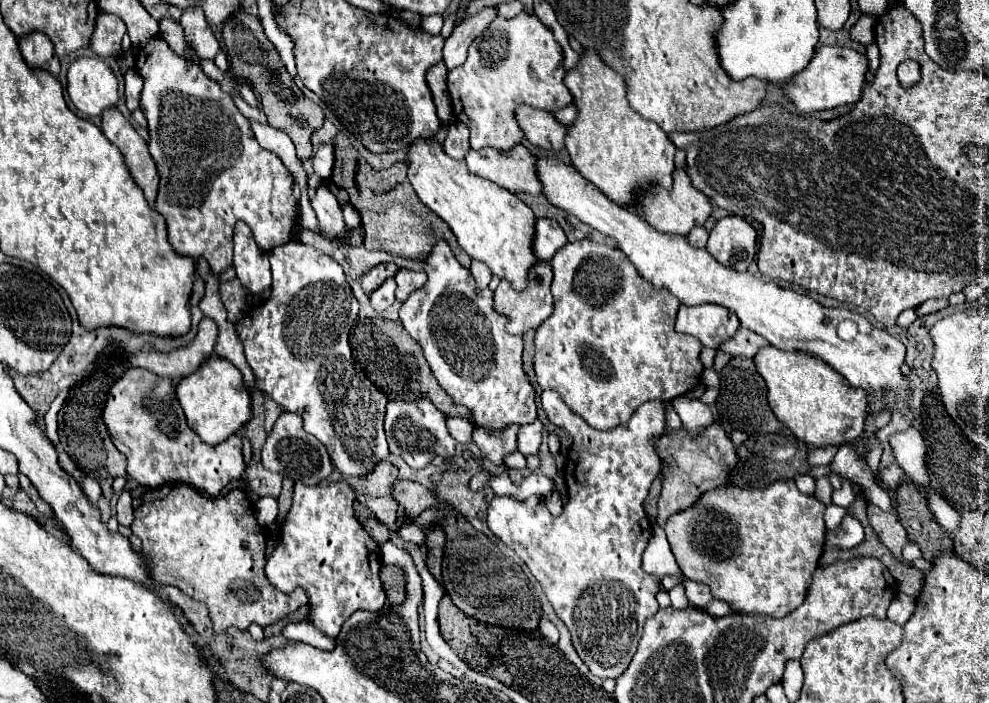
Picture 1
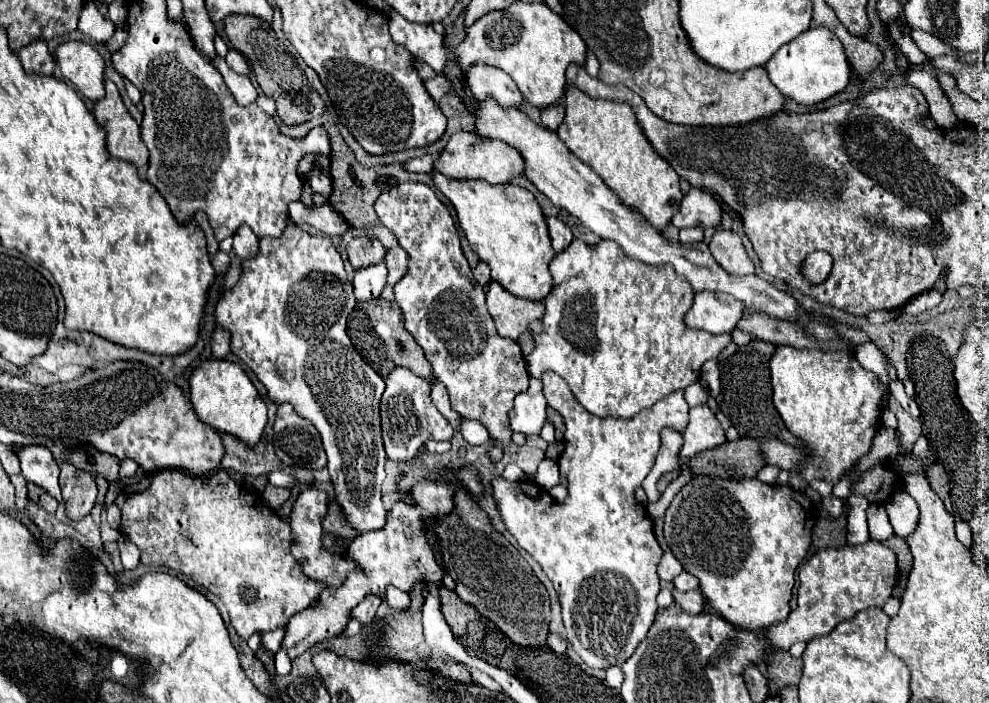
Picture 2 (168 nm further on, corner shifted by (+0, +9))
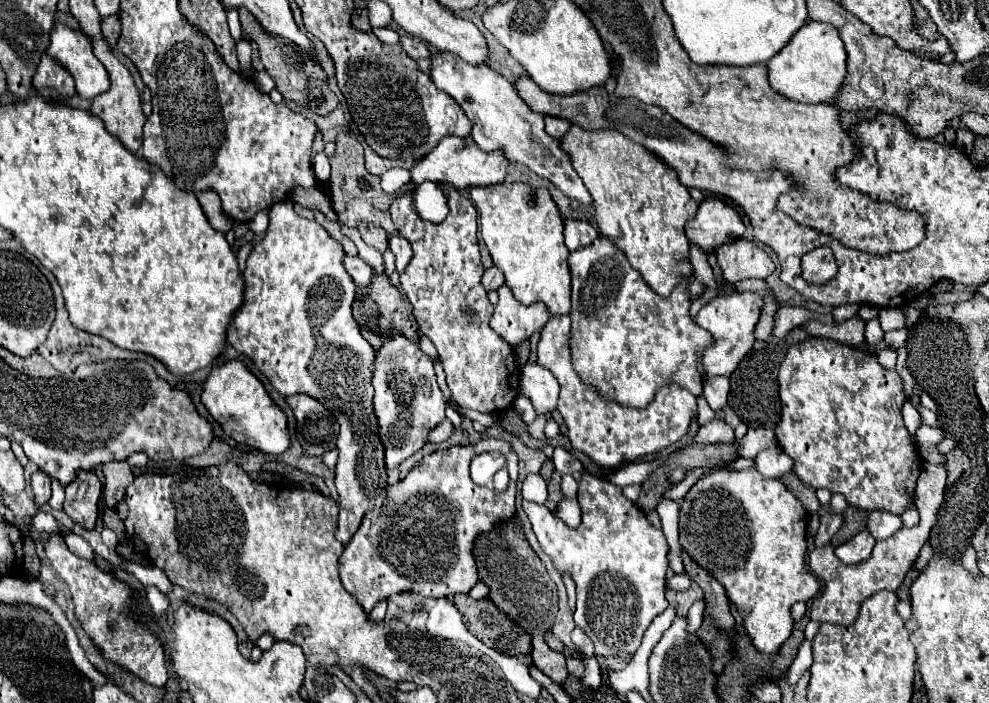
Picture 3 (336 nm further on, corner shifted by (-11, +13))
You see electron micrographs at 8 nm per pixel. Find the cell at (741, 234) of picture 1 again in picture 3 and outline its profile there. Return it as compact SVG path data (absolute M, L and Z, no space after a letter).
M746 238L734 240L732 244L722 244L718 248L718 264L728 282L768 278L774 272L774 262L770 256Z

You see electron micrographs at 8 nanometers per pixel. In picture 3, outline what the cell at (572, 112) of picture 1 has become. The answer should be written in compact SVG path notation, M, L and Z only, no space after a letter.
M544 116L546 118L546 132L554 138L562 138L566 134L566 130L570 128L570 122L568 120L562 120L562 118L554 118L554 116Z

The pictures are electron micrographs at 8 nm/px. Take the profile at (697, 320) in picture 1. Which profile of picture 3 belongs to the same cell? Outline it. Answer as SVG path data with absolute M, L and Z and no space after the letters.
M732 292L732 294L720 294L712 302L708 302L696 316L696 322L700 328L708 330L714 336L714 344L704 352L702 364L704 372L710 376L730 376L738 362L744 358L744 354L754 344L754 324L760 318L762 300L754 292Z

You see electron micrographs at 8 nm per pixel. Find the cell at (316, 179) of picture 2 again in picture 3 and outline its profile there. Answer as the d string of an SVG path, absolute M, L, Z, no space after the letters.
M320 152L320 154L316 154L314 156L314 172L316 172L316 178L320 180L320 182L328 182L328 176L330 176L330 158L324 154L324 152Z

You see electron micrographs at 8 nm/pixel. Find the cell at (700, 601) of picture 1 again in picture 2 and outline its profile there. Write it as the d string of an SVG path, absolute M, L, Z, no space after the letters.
M681 572L679 576L675 576L673 578L673 586L675 586L675 590L679 590L679 592L689 592L689 590L697 590L699 588L699 584L697 584L697 578L693 578L689 572Z

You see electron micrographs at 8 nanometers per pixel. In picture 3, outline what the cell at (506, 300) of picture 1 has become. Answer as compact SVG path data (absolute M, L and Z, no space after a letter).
M506 284L498 290L498 294L500 302L494 308L490 326L496 328L496 332L512 346L530 338L536 330L540 330L544 322L548 322L550 316L544 304L532 304L532 306L520 304L512 296L512 290Z

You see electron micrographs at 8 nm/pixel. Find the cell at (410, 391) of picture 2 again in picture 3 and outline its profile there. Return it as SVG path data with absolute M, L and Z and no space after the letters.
M394 334L376 354L374 362L374 412L380 424L380 438L386 448L386 468L396 468L424 446L428 432L446 420L446 404L436 382L432 360L404 336Z

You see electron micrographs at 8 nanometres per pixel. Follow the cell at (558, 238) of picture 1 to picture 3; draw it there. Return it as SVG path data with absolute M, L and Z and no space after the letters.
M572 218L564 220L564 238L566 238L566 246L570 252L592 244L592 240L596 236L598 236L598 232L588 222L572 220Z

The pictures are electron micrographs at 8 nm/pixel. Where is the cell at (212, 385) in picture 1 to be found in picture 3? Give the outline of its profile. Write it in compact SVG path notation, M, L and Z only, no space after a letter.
M230 360L222 366L212 368L202 390L202 404L208 408L212 418L224 428L224 432L238 444L252 446L258 452L280 454L288 448L286 414L272 402L262 382L248 372L240 360Z

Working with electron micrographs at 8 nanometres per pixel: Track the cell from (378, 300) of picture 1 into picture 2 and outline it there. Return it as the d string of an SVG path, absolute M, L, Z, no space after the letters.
M385 262L359 268L353 274L353 294L357 300L375 300L385 287L387 268Z

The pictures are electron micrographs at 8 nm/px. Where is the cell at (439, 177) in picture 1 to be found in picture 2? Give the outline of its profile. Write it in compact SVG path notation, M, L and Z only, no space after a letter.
M433 172L437 188L451 200L473 252L491 268L491 278L525 300L545 300L553 288L549 262L555 256L537 198L521 186L489 186L485 180L449 180Z

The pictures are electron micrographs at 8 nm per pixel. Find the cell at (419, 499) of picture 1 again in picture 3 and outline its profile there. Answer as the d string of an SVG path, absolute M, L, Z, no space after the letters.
M518 518L500 520L496 530L482 532L474 540L474 560L478 568L480 582L484 582L490 592L488 598L506 612L510 620L516 620L520 628L524 628L532 636L532 660L534 664L550 676L554 682L562 684L568 676L566 672L566 658L560 652L554 652L550 646L546 646L546 634L552 630L556 612L558 612L558 594L556 584L548 576L546 568L542 566L540 558L530 548L528 540L524 538L522 524Z

